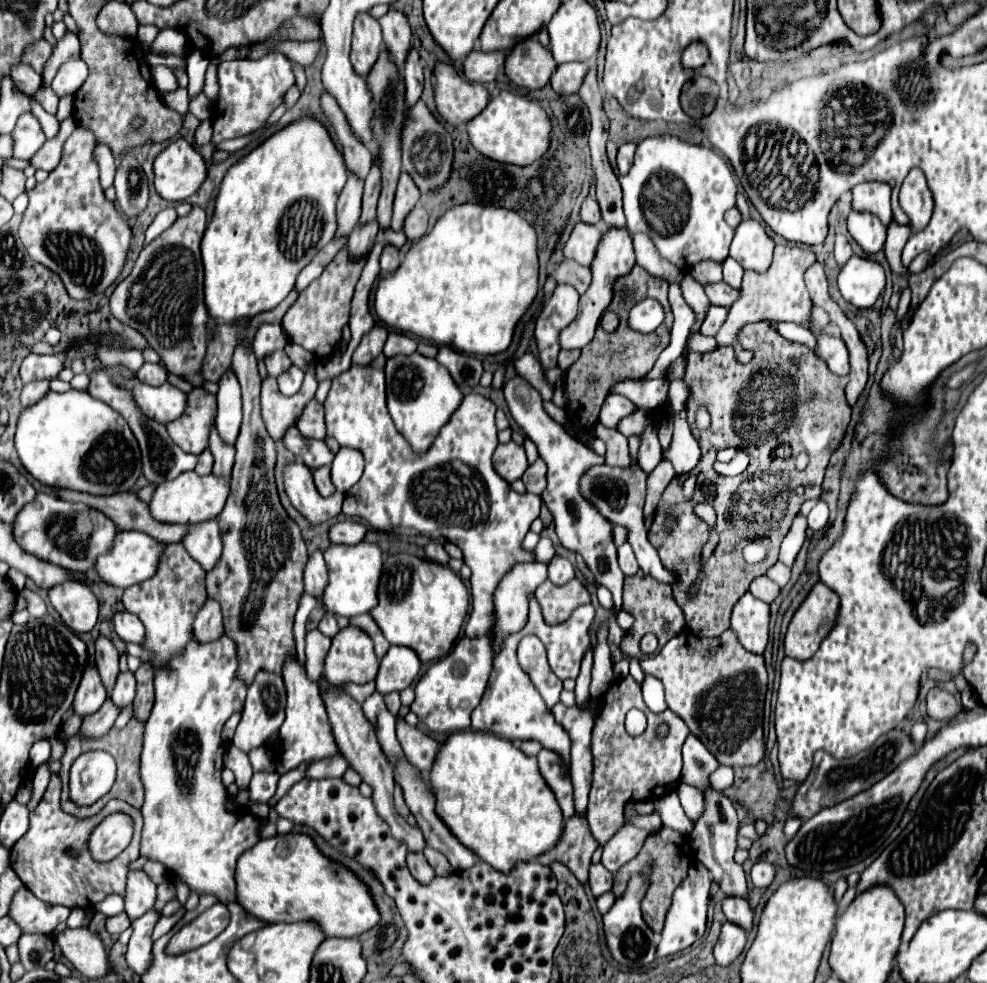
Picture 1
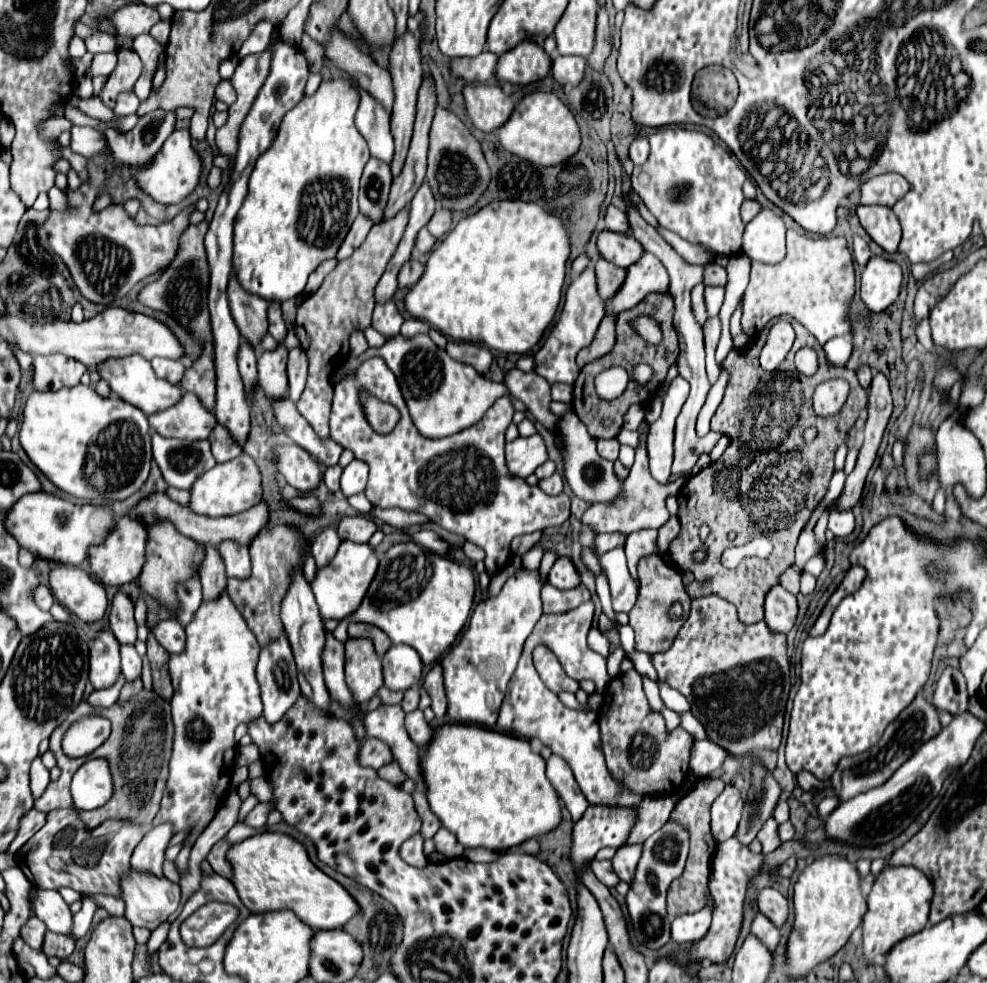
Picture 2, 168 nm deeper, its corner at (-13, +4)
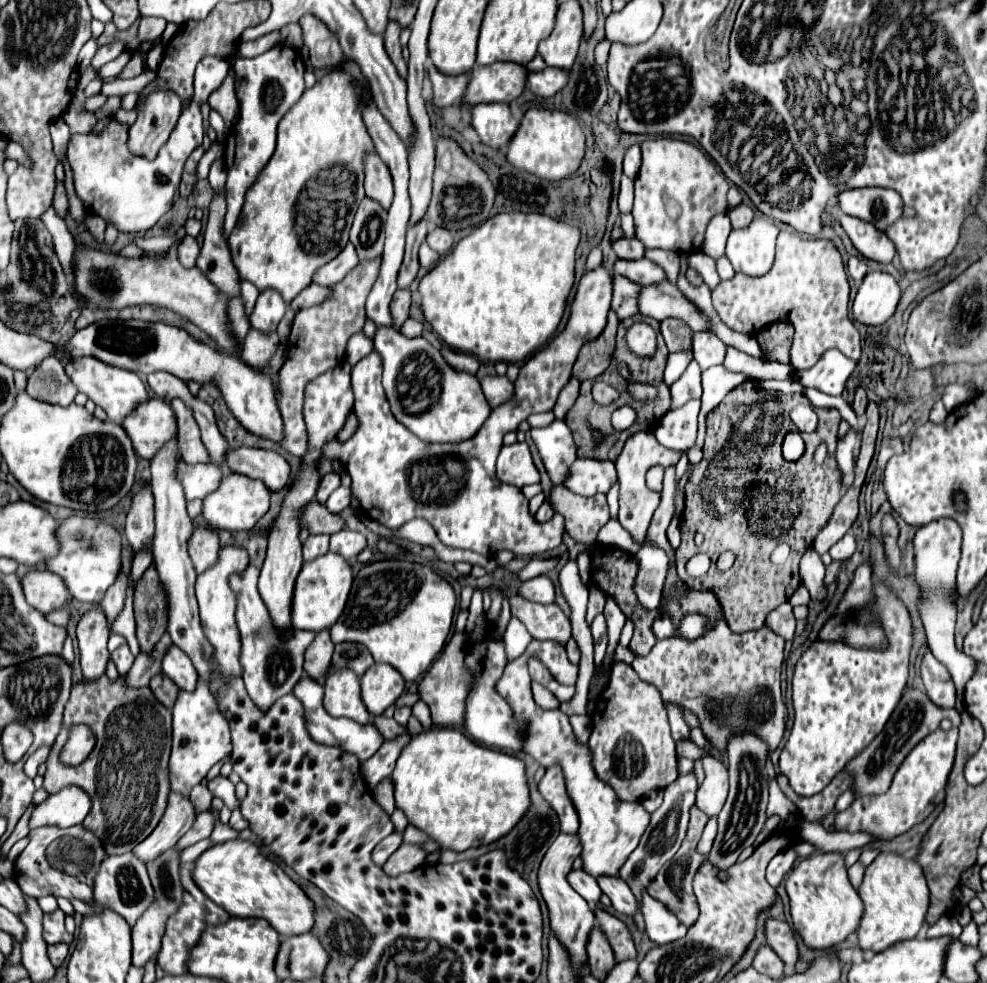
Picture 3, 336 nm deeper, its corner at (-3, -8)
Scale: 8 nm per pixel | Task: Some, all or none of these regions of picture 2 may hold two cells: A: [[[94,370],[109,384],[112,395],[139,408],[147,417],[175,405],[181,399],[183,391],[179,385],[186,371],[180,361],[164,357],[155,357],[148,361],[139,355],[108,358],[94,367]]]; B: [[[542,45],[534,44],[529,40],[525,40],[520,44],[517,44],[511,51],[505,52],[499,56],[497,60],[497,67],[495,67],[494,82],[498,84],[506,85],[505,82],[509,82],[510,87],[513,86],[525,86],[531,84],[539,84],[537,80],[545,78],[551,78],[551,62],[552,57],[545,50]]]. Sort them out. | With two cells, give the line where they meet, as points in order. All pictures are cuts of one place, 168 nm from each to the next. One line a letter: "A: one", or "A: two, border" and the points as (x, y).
A: two, border (150, 361), (150, 365), (156, 375), (178, 386)
B: one

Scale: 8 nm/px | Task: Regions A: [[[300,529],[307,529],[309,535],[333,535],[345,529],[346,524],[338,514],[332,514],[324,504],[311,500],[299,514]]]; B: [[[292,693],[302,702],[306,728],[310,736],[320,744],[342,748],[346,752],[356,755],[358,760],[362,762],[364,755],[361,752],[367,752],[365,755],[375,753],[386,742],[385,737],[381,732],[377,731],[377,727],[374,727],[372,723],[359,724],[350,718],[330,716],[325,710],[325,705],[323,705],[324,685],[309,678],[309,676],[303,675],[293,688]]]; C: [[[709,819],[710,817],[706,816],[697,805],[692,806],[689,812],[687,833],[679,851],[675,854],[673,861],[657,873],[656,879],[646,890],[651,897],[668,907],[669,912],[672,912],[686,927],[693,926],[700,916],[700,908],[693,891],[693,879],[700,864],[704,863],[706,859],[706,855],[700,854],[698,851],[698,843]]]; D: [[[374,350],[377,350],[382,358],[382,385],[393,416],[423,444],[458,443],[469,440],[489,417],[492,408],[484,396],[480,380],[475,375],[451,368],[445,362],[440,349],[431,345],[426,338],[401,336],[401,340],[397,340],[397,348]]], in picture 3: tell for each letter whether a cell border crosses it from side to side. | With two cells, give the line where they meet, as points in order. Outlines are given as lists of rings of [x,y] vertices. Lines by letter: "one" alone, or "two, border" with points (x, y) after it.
A: one
B: one
C: one
D: one

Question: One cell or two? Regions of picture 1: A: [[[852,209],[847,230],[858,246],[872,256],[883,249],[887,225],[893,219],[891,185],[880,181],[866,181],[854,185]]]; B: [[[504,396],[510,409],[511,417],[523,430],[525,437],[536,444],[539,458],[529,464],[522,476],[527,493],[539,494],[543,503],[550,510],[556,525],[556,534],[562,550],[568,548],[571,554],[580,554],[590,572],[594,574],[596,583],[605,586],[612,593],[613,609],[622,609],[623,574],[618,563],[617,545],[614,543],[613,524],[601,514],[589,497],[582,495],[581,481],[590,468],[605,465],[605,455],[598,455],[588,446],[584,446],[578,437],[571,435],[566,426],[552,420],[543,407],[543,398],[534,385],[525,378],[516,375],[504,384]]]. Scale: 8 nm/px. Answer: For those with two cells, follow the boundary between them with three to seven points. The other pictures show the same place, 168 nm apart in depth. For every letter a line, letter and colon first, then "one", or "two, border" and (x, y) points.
A: two, border (853, 211), (873, 213), (886, 225)
B: two, border (540, 456), (546, 467), (546, 484), (541, 495)

